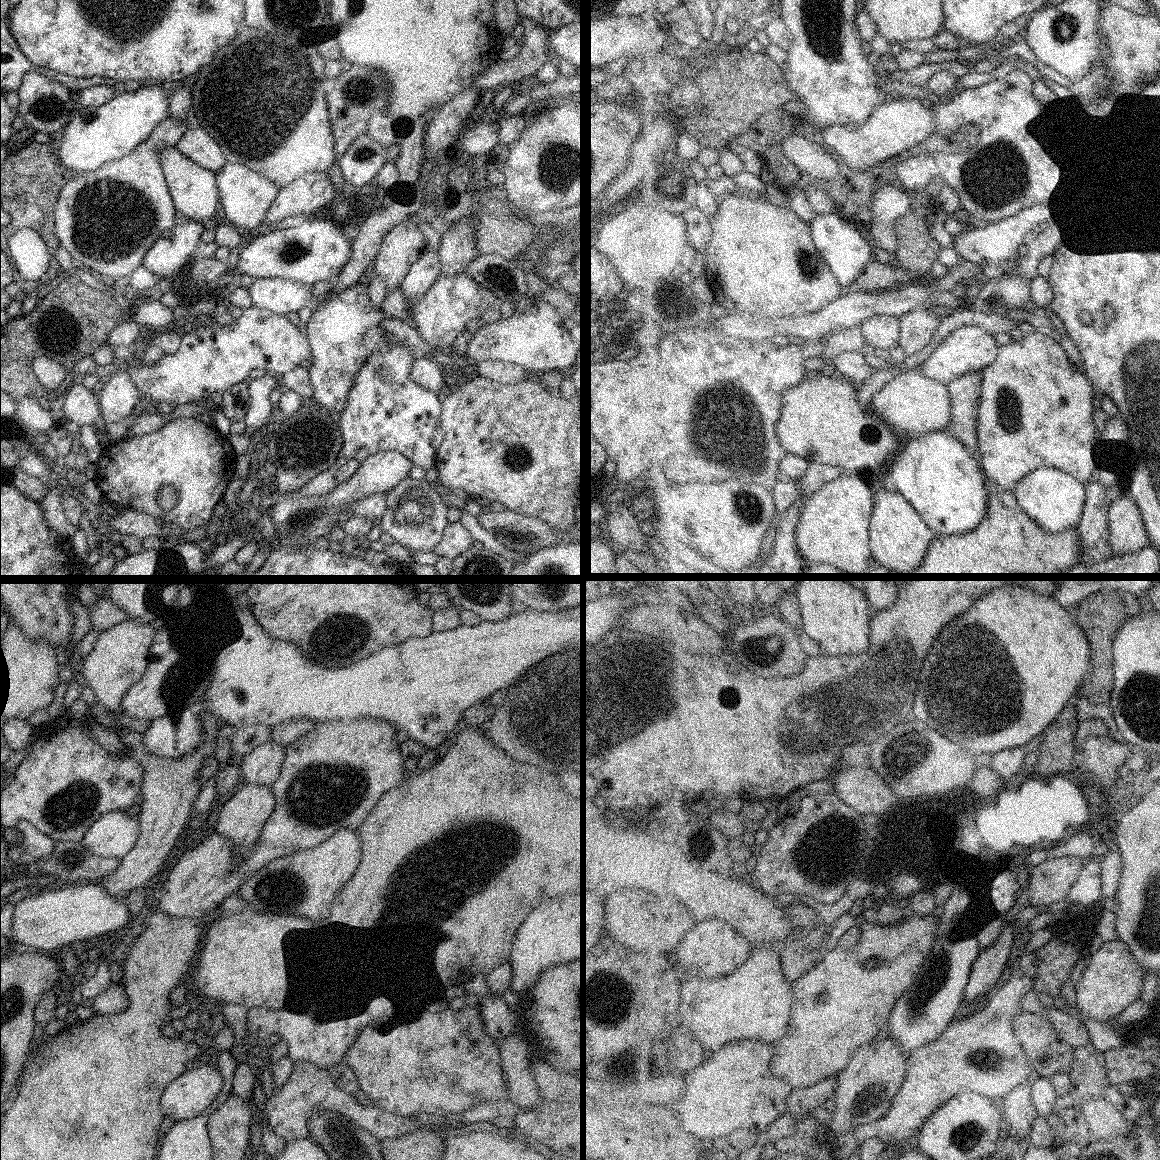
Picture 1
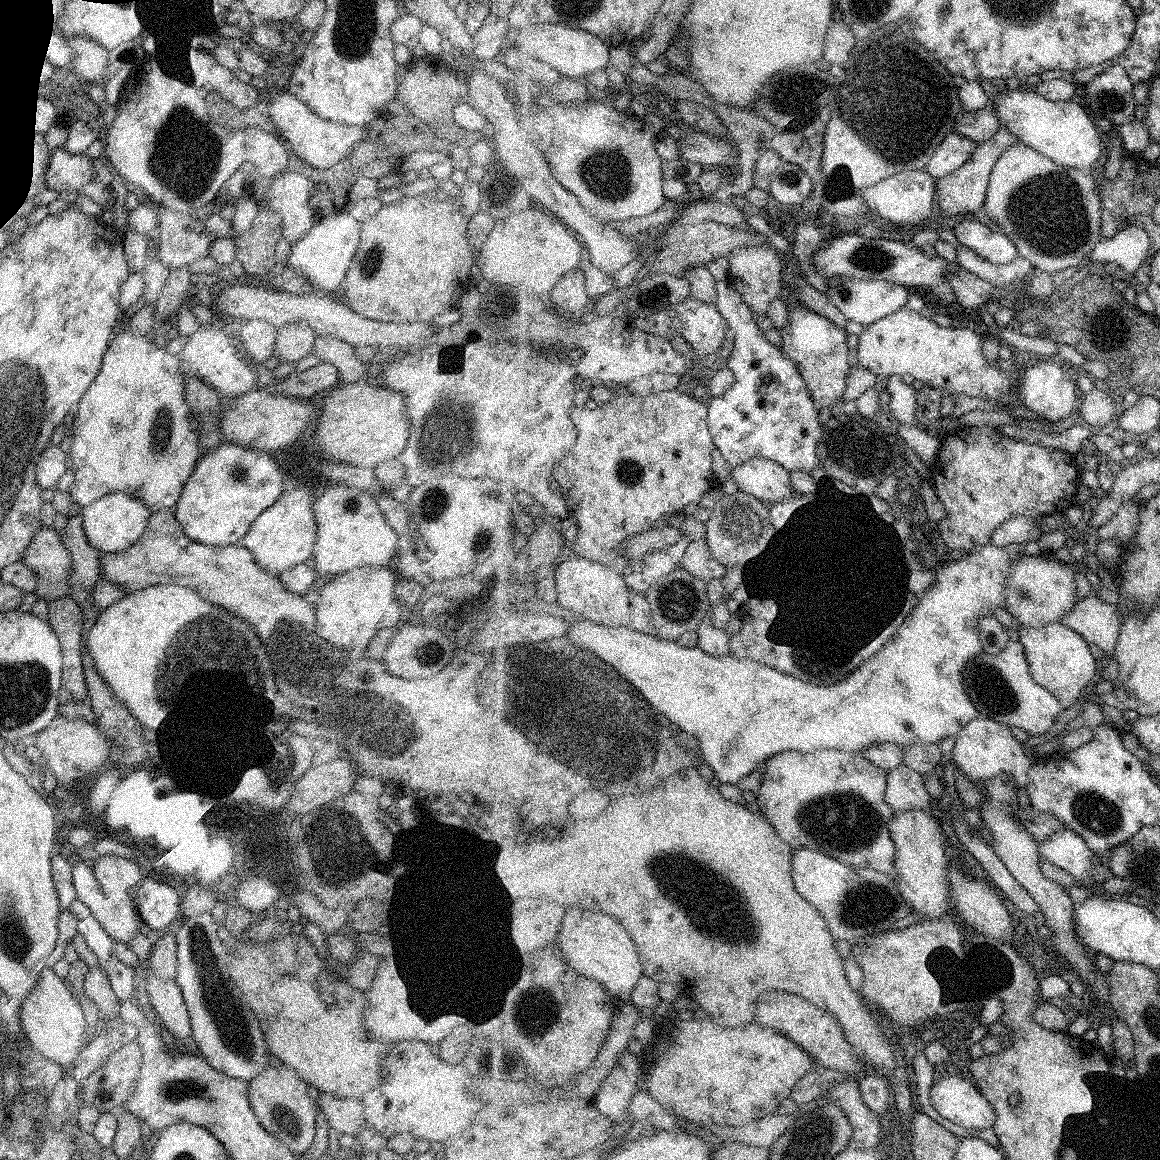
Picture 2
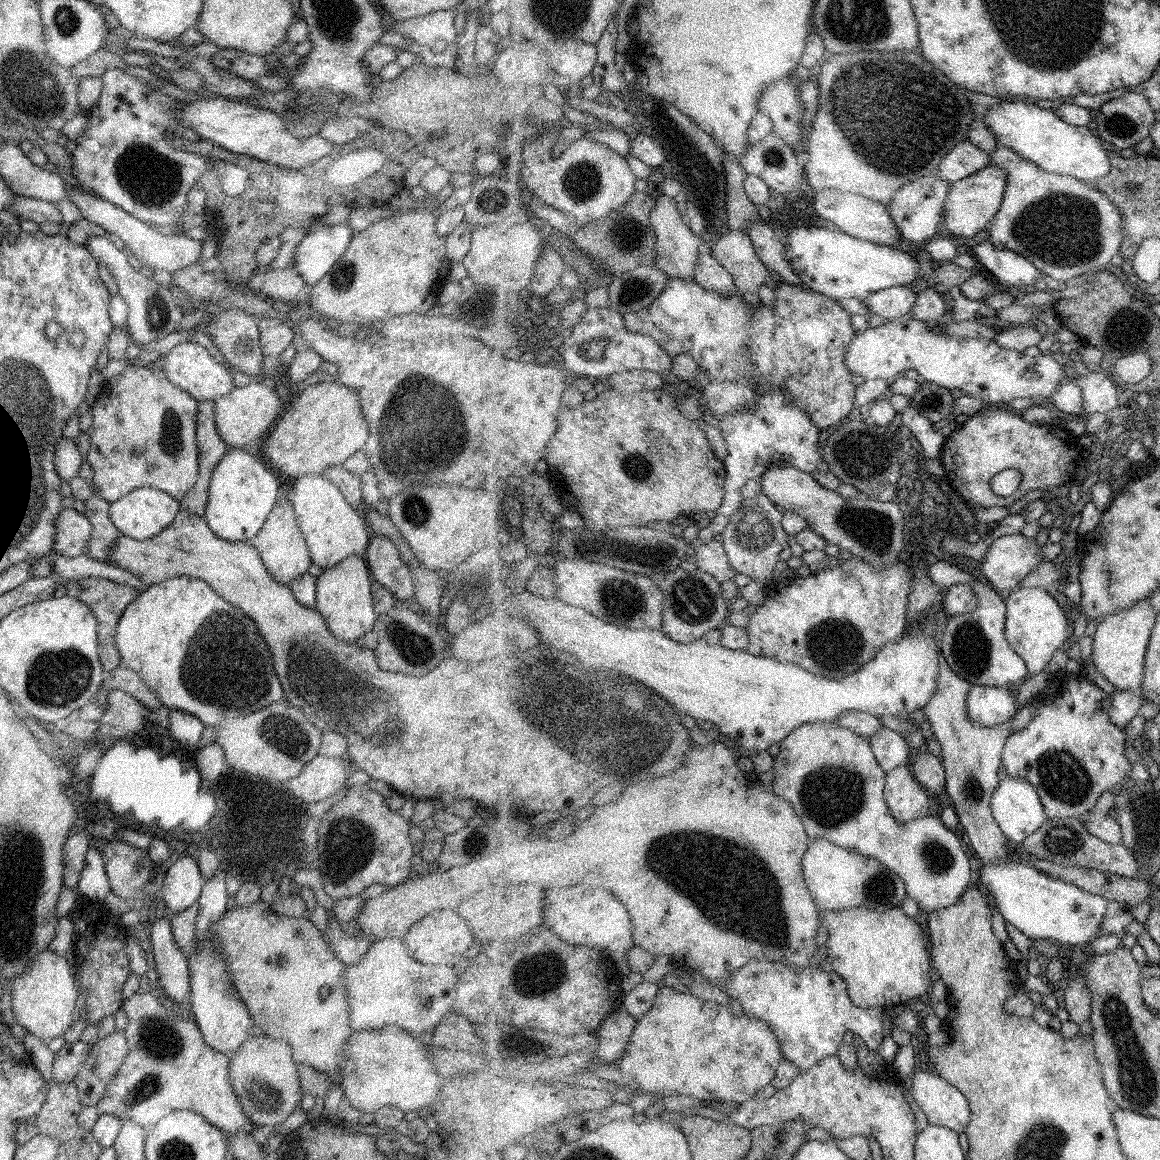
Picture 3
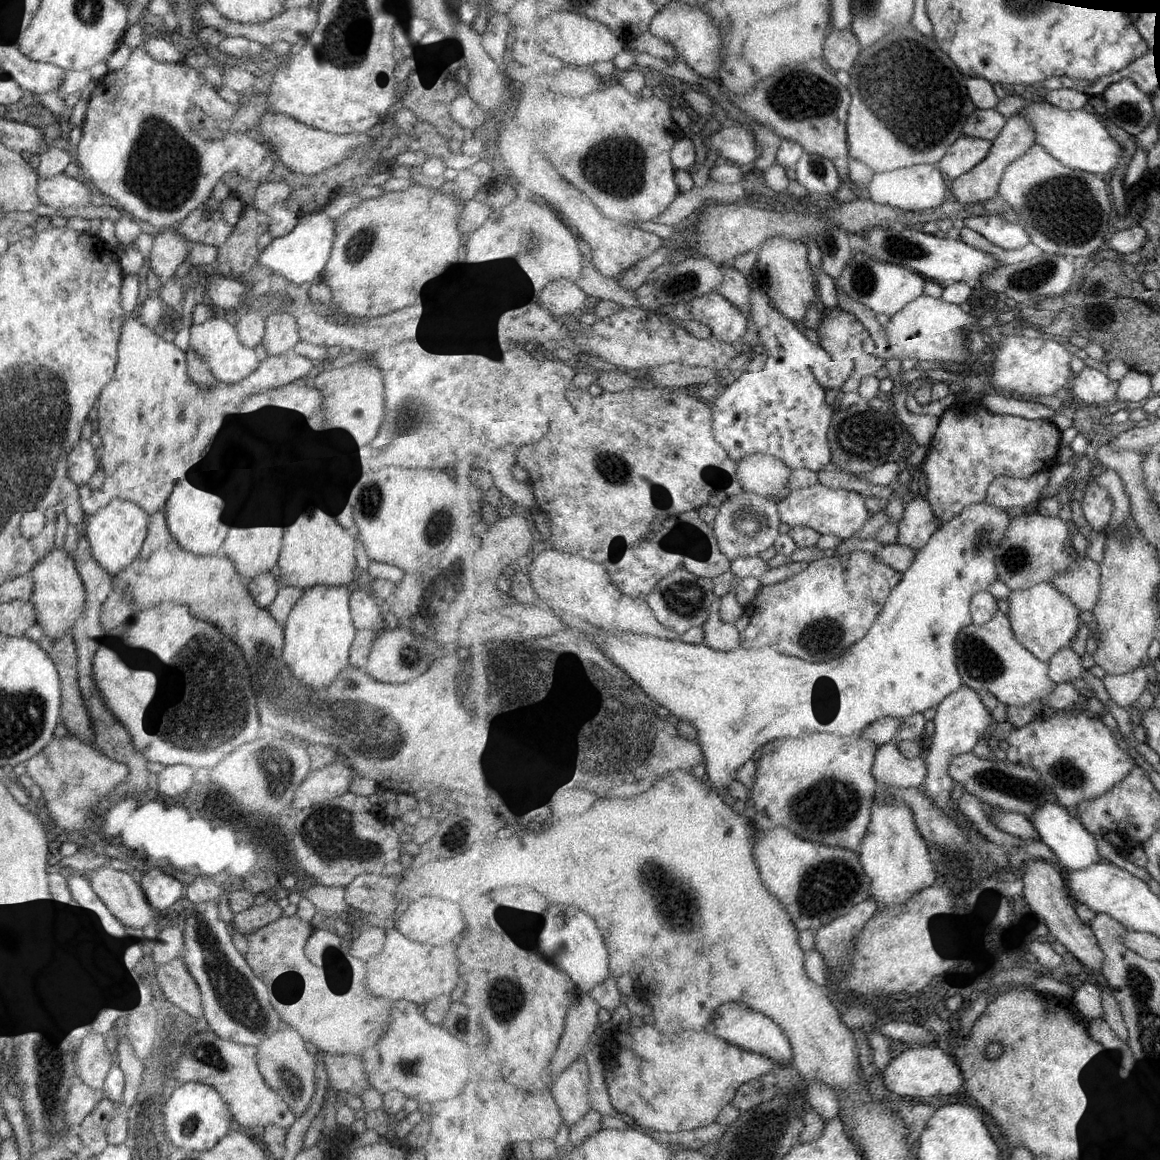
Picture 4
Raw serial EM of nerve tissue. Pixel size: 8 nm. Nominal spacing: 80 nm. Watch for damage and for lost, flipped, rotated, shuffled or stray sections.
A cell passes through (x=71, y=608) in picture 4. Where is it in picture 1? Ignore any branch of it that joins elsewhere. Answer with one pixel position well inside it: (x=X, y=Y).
(x=1127, y=531)

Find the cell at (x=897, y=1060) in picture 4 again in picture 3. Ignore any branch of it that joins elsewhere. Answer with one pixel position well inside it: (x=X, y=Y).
(x=944, y=1104)

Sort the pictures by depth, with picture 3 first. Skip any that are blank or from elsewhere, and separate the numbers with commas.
3, 1, 2, 4

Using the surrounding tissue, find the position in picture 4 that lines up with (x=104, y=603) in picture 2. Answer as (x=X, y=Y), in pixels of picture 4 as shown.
(x=103, y=626)

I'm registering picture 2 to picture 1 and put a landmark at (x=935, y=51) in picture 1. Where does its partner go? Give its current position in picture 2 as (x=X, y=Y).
(x=249, y=30)

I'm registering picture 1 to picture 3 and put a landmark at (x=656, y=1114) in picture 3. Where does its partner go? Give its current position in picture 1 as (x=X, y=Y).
(x=478, y=1133)

